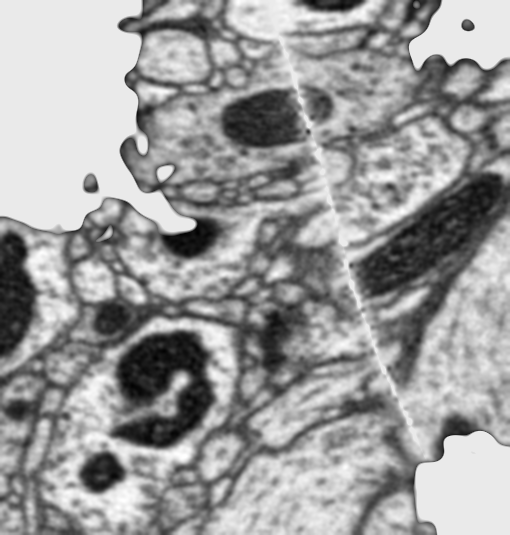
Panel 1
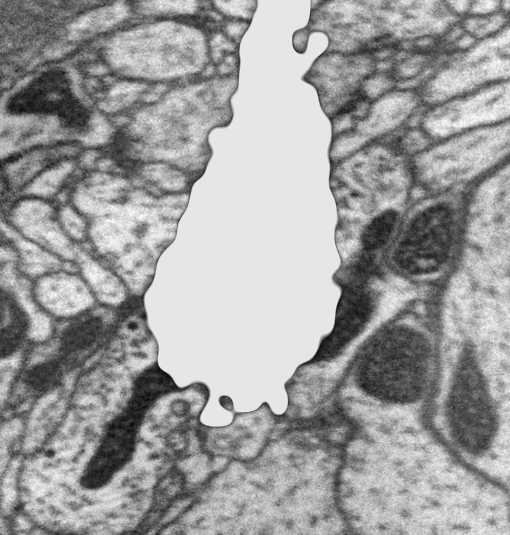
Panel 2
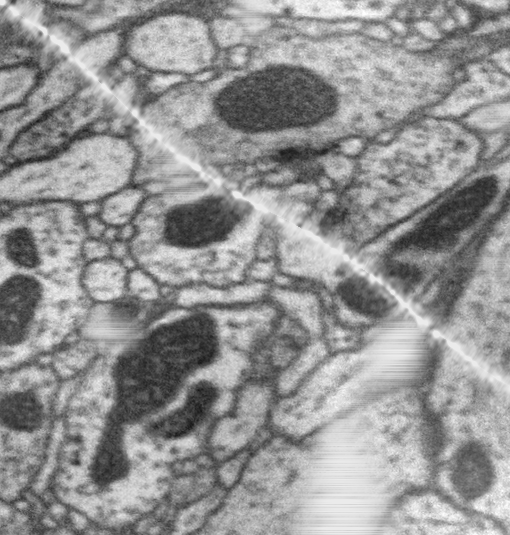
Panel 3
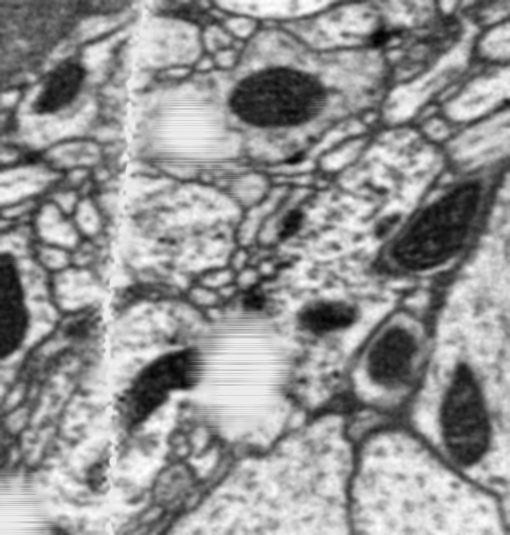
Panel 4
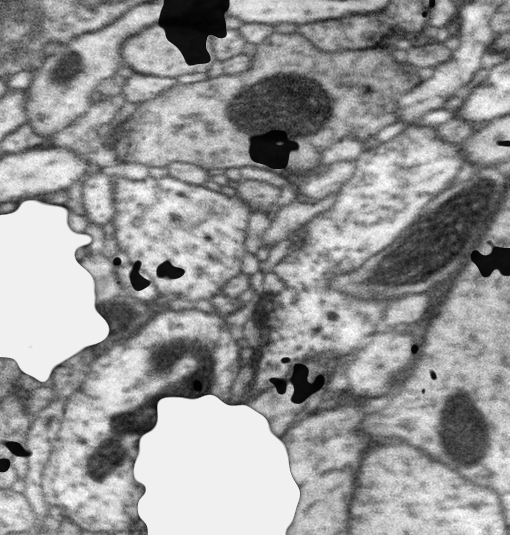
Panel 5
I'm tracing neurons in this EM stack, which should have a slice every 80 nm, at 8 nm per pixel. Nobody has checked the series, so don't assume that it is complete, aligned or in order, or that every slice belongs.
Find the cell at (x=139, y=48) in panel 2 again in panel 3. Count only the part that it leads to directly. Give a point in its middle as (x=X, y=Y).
(x=181, y=43)

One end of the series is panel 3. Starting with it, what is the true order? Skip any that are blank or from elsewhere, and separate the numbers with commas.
3, 1, 5, 4, 2

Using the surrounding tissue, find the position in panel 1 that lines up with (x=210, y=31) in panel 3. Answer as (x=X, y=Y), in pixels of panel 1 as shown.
(x=214, y=47)

